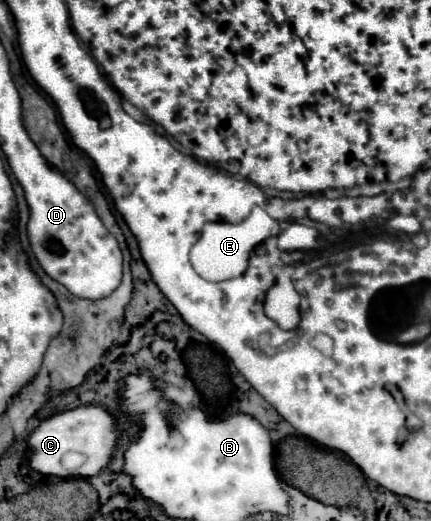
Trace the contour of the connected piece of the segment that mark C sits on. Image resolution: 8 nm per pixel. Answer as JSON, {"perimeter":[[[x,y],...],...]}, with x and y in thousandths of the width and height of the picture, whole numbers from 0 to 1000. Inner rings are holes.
{"perimeter":[[[186,779],[97,806],[65,837],[56,879],[74,902],[107,914],[209,917],[251,894],[274,833],[265,802],[237,779]]]}

